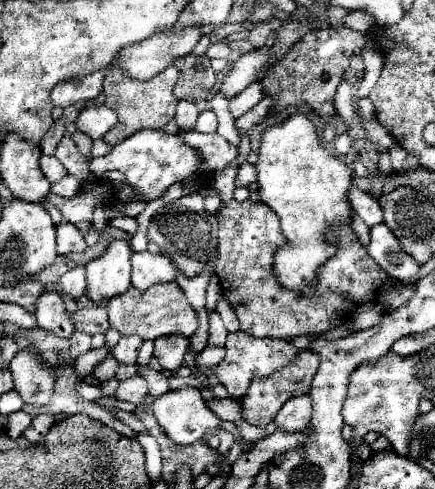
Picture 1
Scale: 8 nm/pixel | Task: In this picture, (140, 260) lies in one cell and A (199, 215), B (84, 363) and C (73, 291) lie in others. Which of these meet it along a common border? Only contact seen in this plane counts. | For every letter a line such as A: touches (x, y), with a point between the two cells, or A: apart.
A: touches (172, 261)
B: apart
C: apart

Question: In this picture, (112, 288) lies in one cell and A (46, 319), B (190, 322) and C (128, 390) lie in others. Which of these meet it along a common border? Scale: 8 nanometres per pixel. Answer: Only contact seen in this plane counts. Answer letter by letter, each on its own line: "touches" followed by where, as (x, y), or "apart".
A: apart
B: touches (117, 294)
C: apart

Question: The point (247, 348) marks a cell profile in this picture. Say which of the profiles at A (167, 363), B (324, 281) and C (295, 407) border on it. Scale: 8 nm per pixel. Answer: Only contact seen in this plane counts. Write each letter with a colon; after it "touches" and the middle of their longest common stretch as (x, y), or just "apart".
A: apart
B: touches (263, 337)
C: apart

